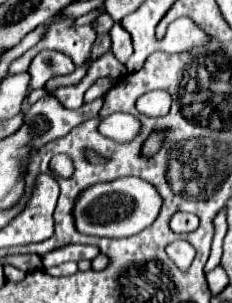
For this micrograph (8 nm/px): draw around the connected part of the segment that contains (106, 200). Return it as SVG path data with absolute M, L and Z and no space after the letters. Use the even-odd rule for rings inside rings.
M124 177L116 179L114 183L96 183L88 189L84 189L72 209L74 225L84 235L98 235L98 237L130 237L140 233L142 229L150 227L158 213L160 213L162 199L158 197L158 191L154 185L136 179L136 177Z

